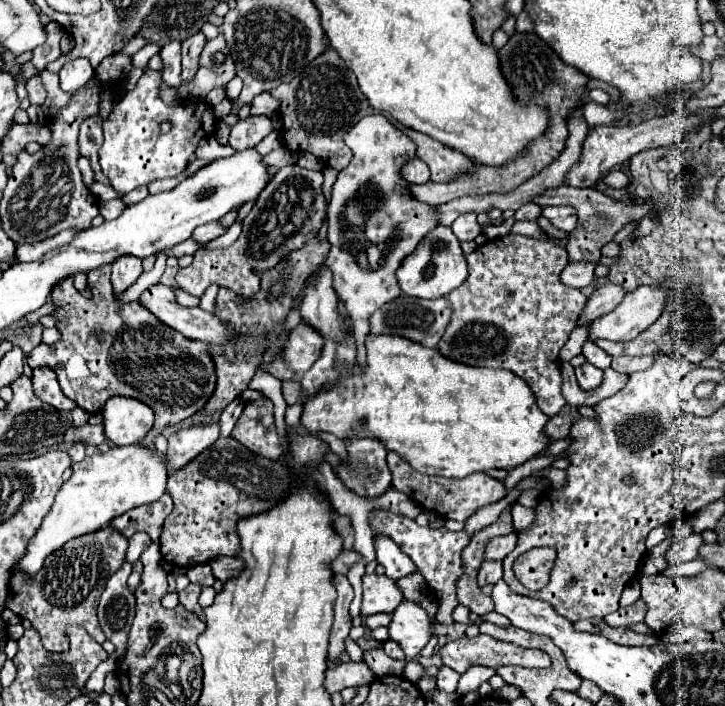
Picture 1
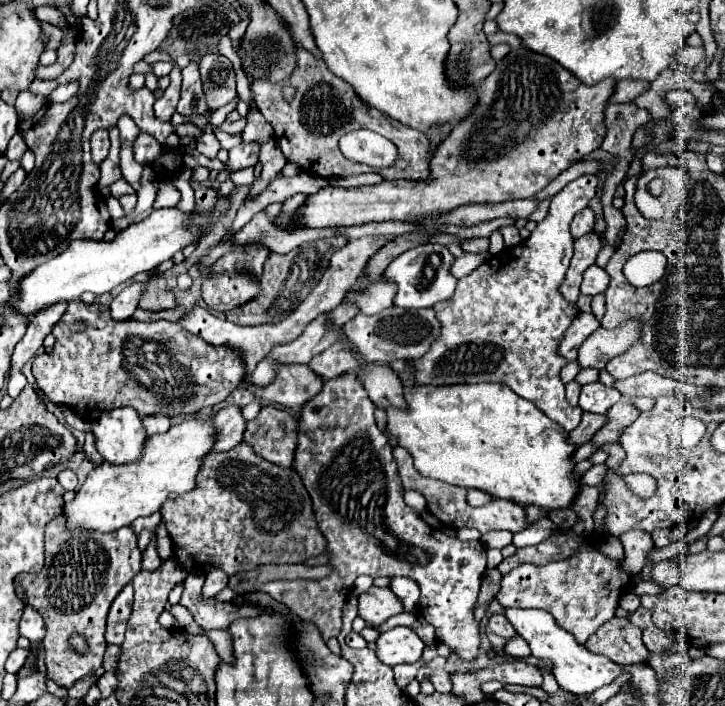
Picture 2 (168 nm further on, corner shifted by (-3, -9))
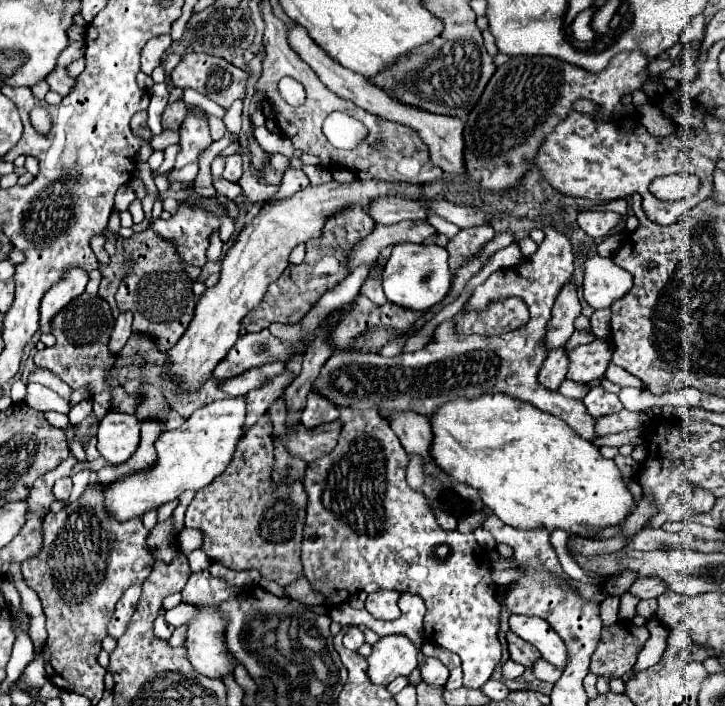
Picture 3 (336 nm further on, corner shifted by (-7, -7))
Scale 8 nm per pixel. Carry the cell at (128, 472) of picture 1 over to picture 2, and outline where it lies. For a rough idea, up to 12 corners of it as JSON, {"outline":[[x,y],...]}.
{"outline":[[186,419],[126,465],[98,465],[64,505],[102,533],[196,487],[218,429]]}

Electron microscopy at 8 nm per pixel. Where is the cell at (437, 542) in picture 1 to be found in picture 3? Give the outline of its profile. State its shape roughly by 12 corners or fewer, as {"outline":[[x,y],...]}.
{"outline":[[376,411],[306,467],[302,565],[326,607],[416,593],[482,687],[502,657],[492,561],[406,485]]}

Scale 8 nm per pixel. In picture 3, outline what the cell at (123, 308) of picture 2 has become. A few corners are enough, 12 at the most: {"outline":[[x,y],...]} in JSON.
{"outline":[[132,311],[118,315],[110,351],[122,351],[132,333]]}

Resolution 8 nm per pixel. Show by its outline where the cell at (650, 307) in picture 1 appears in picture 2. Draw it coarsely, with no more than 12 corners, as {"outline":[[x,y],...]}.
{"outline":[[638,319],[596,329],[578,349],[580,367],[602,371],[640,337]]}

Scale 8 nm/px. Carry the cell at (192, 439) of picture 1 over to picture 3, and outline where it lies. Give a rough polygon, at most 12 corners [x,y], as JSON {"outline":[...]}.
{"outline":[[288,371],[246,395],[250,429],[292,381]]}

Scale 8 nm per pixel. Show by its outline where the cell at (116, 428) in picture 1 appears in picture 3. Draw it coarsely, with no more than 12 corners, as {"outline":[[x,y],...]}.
{"outline":[[108,411],[98,423],[98,451],[126,463],[140,443],[134,415]]}

